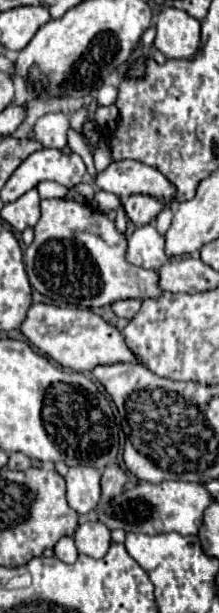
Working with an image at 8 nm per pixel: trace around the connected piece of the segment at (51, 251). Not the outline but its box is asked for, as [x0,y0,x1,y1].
[25,199,163,309]

